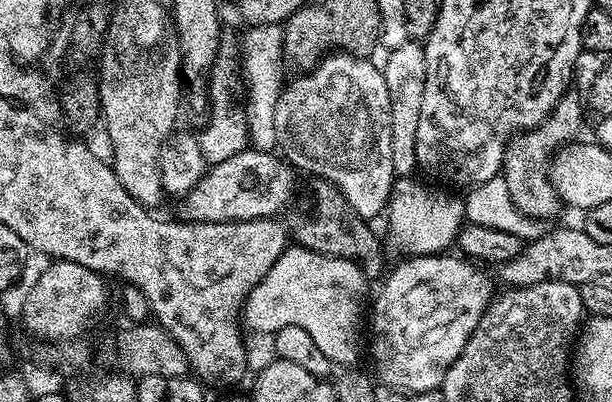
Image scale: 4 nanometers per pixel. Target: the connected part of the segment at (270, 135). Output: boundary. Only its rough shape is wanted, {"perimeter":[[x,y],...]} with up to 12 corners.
{"perimeter":[[282,25],[248,27],[241,76],[250,143],[276,149],[285,82]]}

